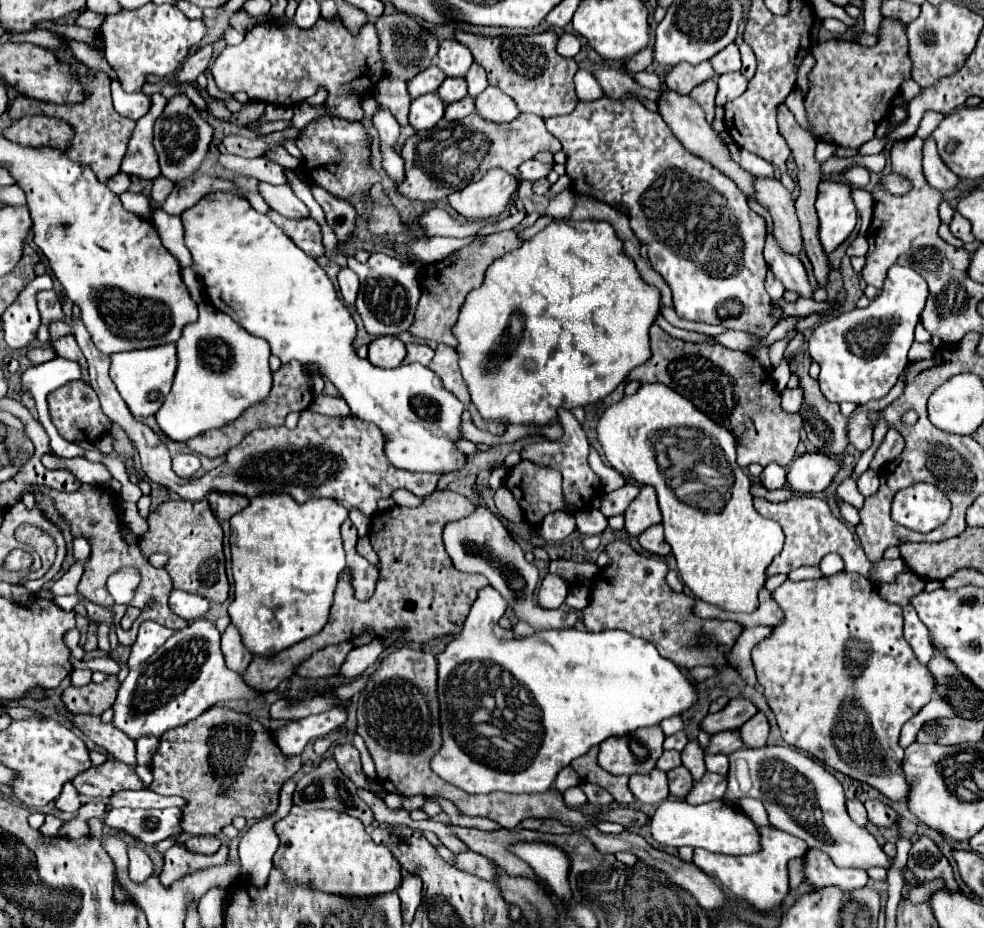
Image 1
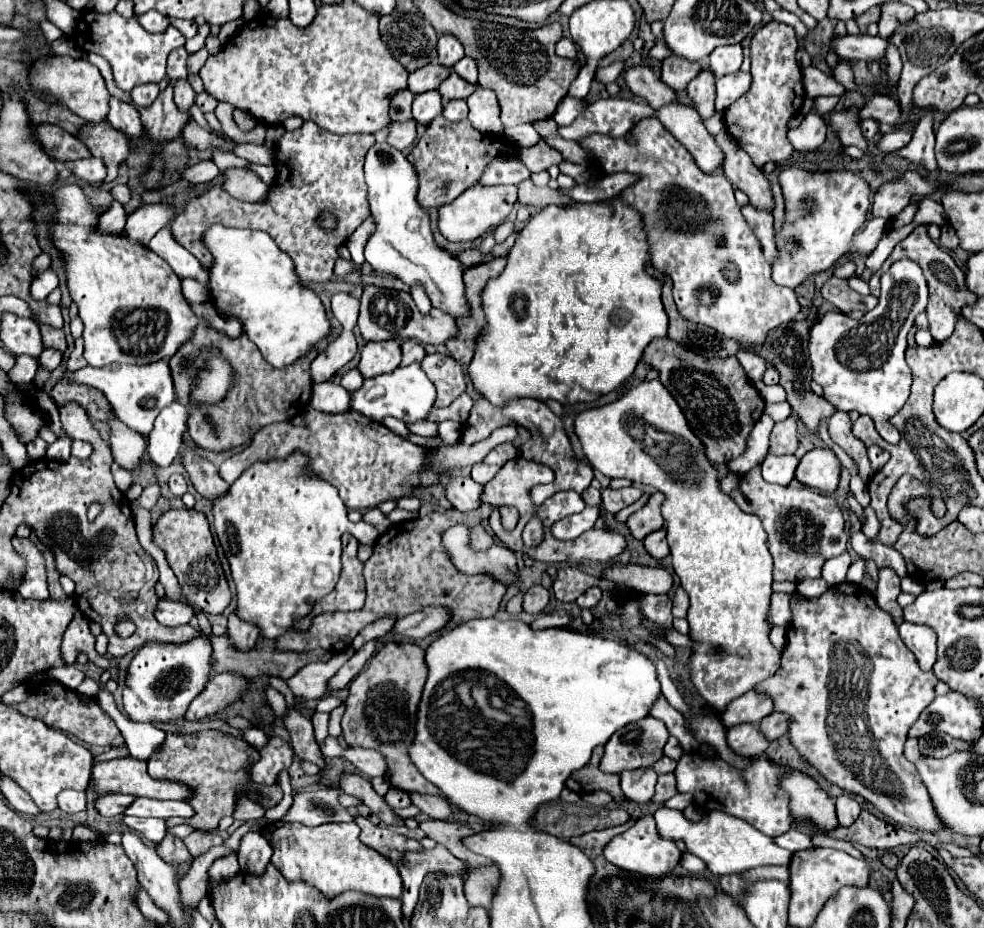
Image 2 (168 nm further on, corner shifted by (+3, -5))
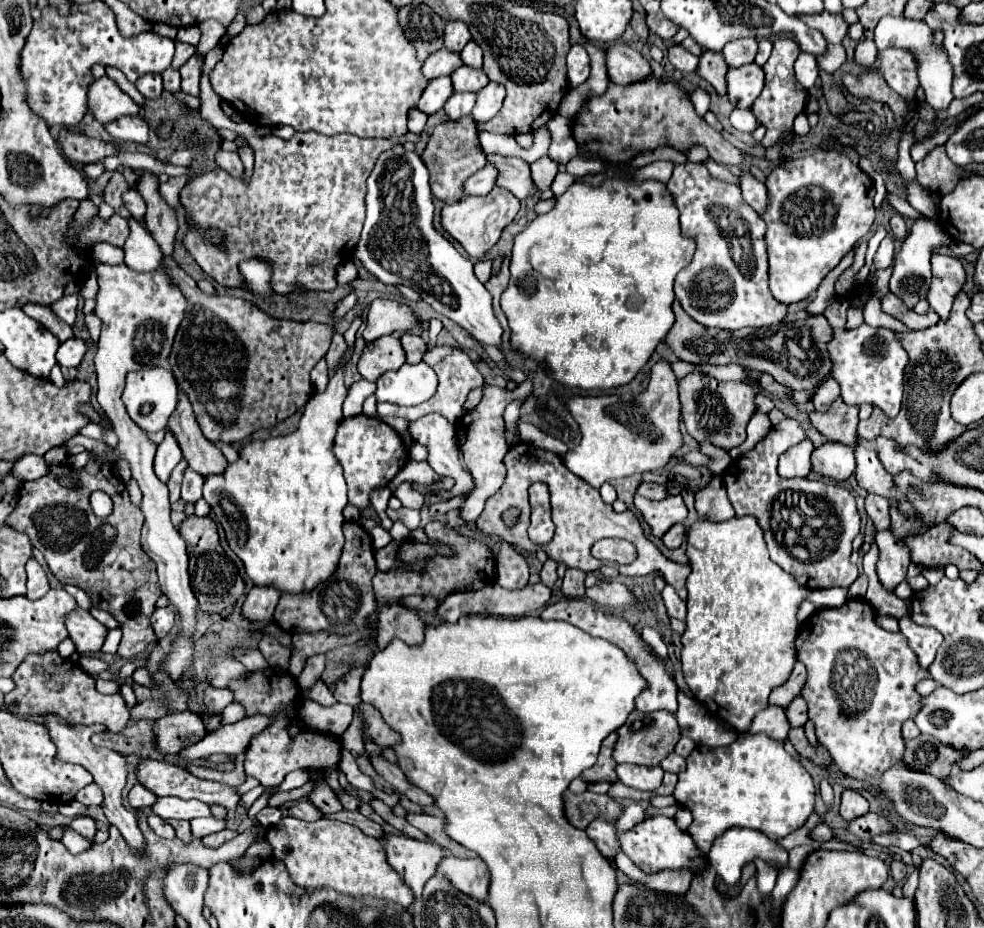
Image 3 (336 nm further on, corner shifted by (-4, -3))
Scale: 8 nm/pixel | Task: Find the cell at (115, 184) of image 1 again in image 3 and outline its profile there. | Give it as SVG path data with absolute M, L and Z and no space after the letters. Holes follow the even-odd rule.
M127 189L125 193L123 193L123 203L125 203L125 207L131 211L131 215L135 217L135 219L143 219L145 217L145 201L143 201L143 197L139 195L139 191L137 189Z

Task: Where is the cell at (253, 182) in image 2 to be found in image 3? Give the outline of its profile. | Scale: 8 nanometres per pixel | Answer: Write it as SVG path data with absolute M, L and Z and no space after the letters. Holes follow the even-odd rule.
M219 149L217 155L215 155L215 159L217 159L217 165L219 165L221 169L225 169L231 177L237 177L237 179L243 181L243 177L245 177L245 167L243 167L243 163L241 163L241 159L239 159L237 153Z

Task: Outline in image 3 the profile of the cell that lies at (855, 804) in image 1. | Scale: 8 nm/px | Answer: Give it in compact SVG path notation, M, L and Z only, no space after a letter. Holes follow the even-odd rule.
M853 789L843 791L843 795L841 795L841 805L839 805L839 815L841 815L845 821L853 821L853 819L855 819L853 815L861 817L861 815L865 815L867 811L869 811L869 803L867 803L867 799L865 799L861 793L857 793L857 791L853 791Z

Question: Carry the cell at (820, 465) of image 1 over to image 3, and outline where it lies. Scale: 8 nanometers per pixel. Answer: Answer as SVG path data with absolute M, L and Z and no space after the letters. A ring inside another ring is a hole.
M825 443L811 455L811 471L835 481L845 481L855 469L853 449L841 443Z

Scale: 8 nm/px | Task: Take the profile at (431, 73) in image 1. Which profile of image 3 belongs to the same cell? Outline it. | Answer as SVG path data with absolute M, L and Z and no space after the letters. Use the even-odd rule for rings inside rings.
M439 49L437 53L429 55L429 59L423 63L421 71L427 81L433 81L437 77L451 75L461 65L463 65L463 61L459 59L459 53L449 53L447 49Z

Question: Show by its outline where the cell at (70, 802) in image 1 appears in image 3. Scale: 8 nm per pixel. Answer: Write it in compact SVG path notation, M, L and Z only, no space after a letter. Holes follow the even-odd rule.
M91 783L91 785L87 785L87 787L83 787L77 795L75 795L75 801L79 801L79 803L83 803L83 805L101 805L101 801L103 801L103 793L101 793L101 789L95 785L95 783Z

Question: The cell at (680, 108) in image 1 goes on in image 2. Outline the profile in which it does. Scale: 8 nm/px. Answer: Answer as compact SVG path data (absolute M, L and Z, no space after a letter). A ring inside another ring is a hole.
M634 65L634 67L626 69L624 81L634 95L644 97L650 103L650 107L654 107L654 109L658 109L670 101L676 101L674 91L670 87L666 87L666 83L662 83L662 79L656 77L652 73L652 69L646 65Z

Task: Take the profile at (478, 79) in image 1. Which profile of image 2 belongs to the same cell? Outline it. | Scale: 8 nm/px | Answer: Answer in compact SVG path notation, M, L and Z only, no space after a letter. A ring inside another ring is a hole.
M464 57L464 59L460 59L458 63L454 63L454 67L452 67L462 79L466 79L468 83L476 83L476 77L478 77L478 69L476 69L476 63L474 63L474 59L470 59L470 57Z

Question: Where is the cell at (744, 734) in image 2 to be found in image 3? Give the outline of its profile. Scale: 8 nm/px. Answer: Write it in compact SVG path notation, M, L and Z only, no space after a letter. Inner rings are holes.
M767 707L761 713L757 713L757 717L753 717L747 733L767 733L769 737L773 737L775 741L785 741L787 733L789 733L789 723L785 717L785 709L781 707Z

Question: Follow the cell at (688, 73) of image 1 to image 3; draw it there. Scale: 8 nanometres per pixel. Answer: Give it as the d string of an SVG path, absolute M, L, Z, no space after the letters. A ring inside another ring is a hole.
M673 45L671 49L669 49L669 61L671 61L671 65L679 71L679 73L683 73L683 75L689 75L689 73L695 73L695 69L697 69L697 65L699 65L699 57L695 57L695 55L691 55L689 51L685 51L681 45Z

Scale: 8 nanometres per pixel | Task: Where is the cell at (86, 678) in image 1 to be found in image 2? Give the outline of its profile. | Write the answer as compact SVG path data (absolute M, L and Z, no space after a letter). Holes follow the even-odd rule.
M86 677L84 683L76 691L80 691L80 695L86 695L86 697L96 697L100 691L100 685L96 681L92 681L90 677Z

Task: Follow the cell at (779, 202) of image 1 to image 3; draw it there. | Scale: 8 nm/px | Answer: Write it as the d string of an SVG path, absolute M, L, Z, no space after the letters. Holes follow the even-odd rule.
M655 77L627 87L611 83L605 95L591 95L573 119L573 137L583 151L599 153L609 163L627 163L643 149L673 147L687 151L691 145L705 145L715 163L747 169L743 151L723 139L719 131L711 129L703 117L695 113L685 91L675 81L659 81Z

